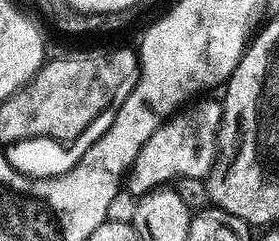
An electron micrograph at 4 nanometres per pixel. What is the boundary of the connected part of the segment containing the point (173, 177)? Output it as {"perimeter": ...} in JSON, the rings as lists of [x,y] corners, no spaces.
{"perimeter":[[[211,98],[196,99],[190,106],[176,111],[172,120],[164,119],[149,142],[141,146],[135,163],[125,177],[126,191],[132,196],[138,198],[153,188],[167,186],[185,178],[205,178],[211,173],[215,157],[219,154],[219,127],[223,121],[223,105],[218,99],[207,99]]]}

